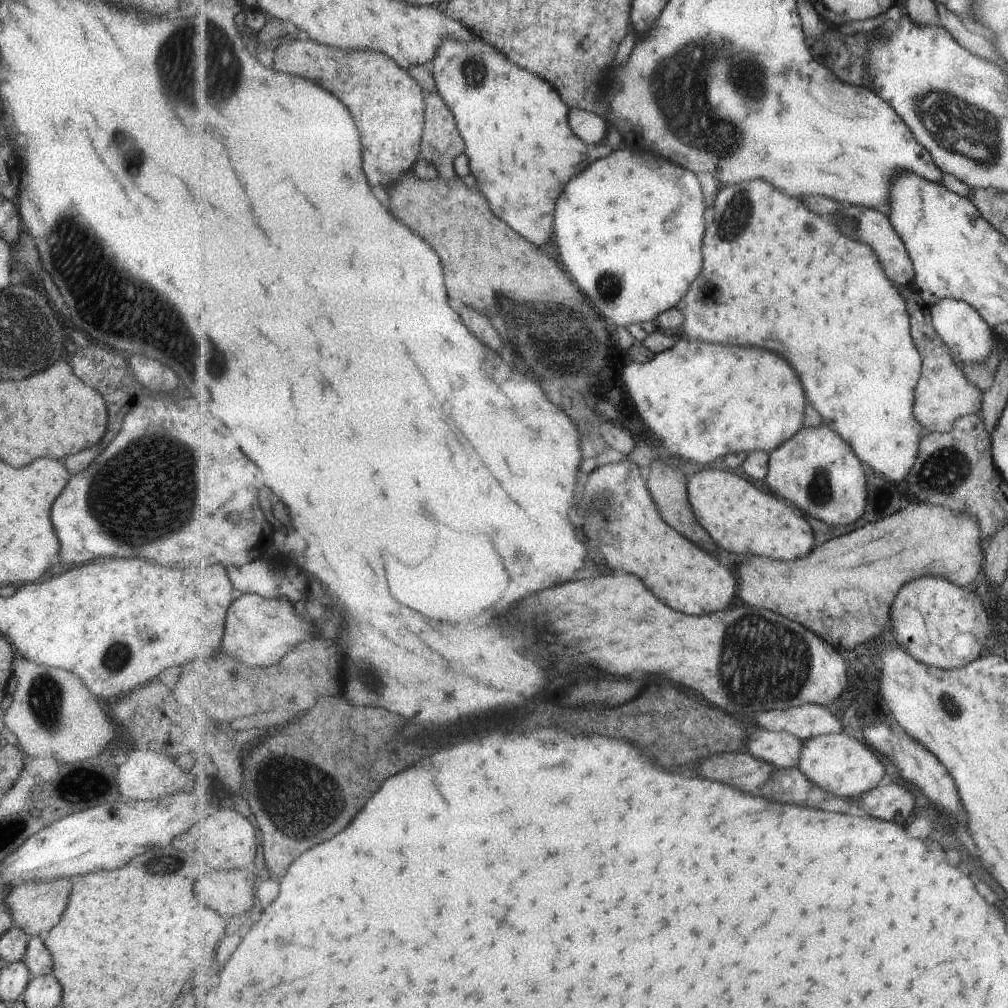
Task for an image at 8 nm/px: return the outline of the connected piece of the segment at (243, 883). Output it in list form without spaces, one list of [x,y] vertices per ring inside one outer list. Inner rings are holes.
[[[212,869],[207,880],[205,876],[199,876],[199,880],[193,882],[193,898],[201,904],[209,900],[211,908],[223,912],[223,916],[241,916],[247,914],[255,904],[253,884],[253,872],[223,872]]]

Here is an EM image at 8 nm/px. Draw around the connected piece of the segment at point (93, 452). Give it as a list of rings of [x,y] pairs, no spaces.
[[[87,346],[87,348],[77,350],[77,352],[73,354],[73,358],[71,358],[69,364],[71,364],[71,368],[73,368],[73,374],[75,374],[77,378],[81,378],[83,384],[95,388],[103,397],[107,413],[106,429],[103,436],[97,441],[97,444],[91,446],[91,448],[87,448],[87,450],[81,450],[81,452],[77,452],[77,454],[65,458],[65,470],[67,470],[71,476],[87,468],[87,464],[91,464],[91,460],[95,460],[95,456],[115,438],[115,435],[121,428],[126,408],[139,400],[144,390],[139,386],[137,381],[133,381],[133,378],[127,378],[127,376],[129,376],[129,372],[127,372],[129,366],[125,364],[125,360],[123,360],[115,350],[105,350],[105,348],[97,348],[97,346]]]

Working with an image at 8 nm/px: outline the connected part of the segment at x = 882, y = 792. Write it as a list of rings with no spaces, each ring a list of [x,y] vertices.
[[[885,782],[866,792],[858,799],[858,805],[868,816],[903,824],[916,812],[915,796],[905,786]]]

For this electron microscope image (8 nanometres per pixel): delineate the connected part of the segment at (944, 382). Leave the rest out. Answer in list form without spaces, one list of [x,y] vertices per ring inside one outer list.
[[[901,285],[901,296],[911,312],[911,336],[922,355],[922,379],[916,392],[915,418],[924,426],[926,432],[948,433],[953,430],[955,421],[965,415],[980,415],[984,392],[957,366],[950,349],[943,342],[932,320],[930,306],[913,285]]]

